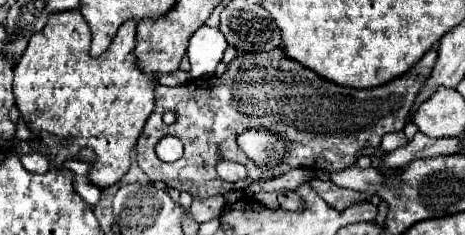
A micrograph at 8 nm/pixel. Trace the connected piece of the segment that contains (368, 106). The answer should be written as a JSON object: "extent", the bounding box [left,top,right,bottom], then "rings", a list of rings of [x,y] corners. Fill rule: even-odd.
{"extent":[136,48,438,198],"rings":[[[280,48],[272,50],[272,52],[260,52],[260,54],[238,54],[236,60],[232,62],[232,66],[226,68],[226,72],[220,78],[208,78],[208,80],[190,80],[184,86],[162,86],[158,84],[154,88],[154,98],[156,98],[156,108],[150,114],[138,144],[136,144],[136,154],[138,154],[138,164],[140,168],[150,176],[152,182],[164,182],[170,188],[178,190],[178,192],[188,192],[192,198],[212,198],[212,196],[220,196],[226,194],[230,190],[244,190],[246,186],[250,186],[252,182],[258,180],[270,180],[272,176],[280,176],[284,172],[288,172],[290,168],[312,168],[312,170],[328,170],[328,172],[336,172],[336,170],[344,170],[344,166],[352,166],[358,160],[358,152],[362,148],[372,146],[378,148],[380,140],[386,132],[400,132],[406,126],[406,116],[414,104],[414,98],[417,97],[421,88],[428,78],[428,74],[432,72],[432,66],[438,58],[438,52],[431,49],[422,59],[405,75],[403,80],[396,78],[394,82],[388,82],[384,86],[372,88],[372,90],[352,90],[352,88],[344,88],[338,84],[332,84],[324,78],[320,78],[318,74],[314,74],[312,70],[308,74],[304,74],[304,66],[286,58],[284,52]],[[166,110],[174,110],[178,114],[178,120],[168,126],[162,122],[162,114]],[[246,128],[270,128],[276,134],[280,134],[286,140],[286,158],[280,166],[276,168],[260,168],[254,162],[250,162],[242,150],[236,144],[236,136],[240,132],[244,132]],[[164,136],[176,136],[180,138],[180,142],[184,144],[184,156],[172,164],[162,162],[156,152],[154,146],[164,138]],[[218,148],[224,154],[224,158],[244,164],[248,170],[246,180],[240,182],[224,182],[220,180],[218,172],[216,172],[216,162],[218,162]]]}

